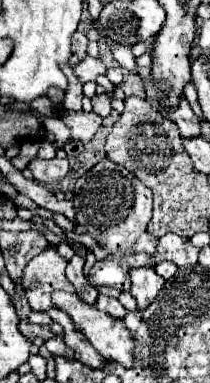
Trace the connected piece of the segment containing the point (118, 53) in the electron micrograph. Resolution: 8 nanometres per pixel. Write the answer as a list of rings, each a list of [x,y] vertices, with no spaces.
[[[117,47],[117,49],[113,49],[113,55],[115,55],[115,59],[119,61],[119,65],[123,69],[127,69],[131,73],[137,71],[137,63],[135,63],[135,57],[133,57],[133,53],[131,53],[129,47]]]

